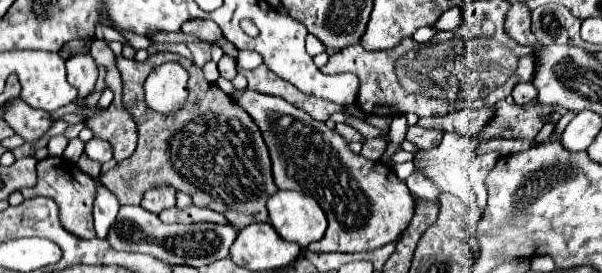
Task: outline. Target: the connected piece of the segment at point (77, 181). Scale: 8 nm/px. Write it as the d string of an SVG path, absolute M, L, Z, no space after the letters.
M44 158L38 164L38 184L34 188L20 190L24 198L34 198L34 196L48 196L54 198L58 208L60 208L60 222L62 226L82 239L92 239L96 237L94 222L92 222L92 202L94 202L94 180L80 172L80 168L66 160L66 158Z

